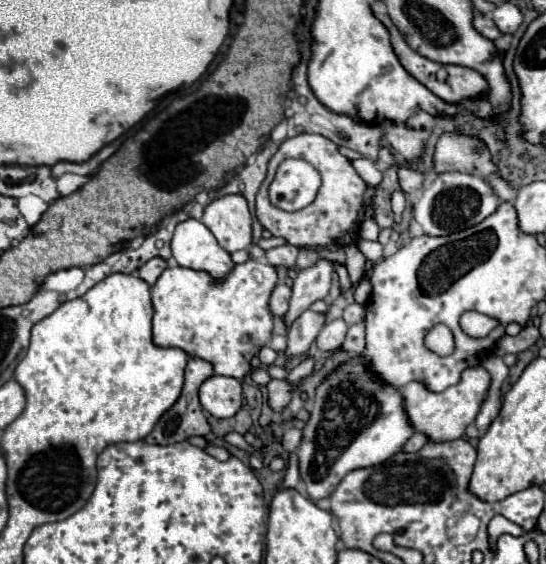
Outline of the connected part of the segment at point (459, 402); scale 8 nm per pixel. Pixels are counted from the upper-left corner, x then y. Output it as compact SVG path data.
M477 365L471 369L465 369L461 375L461 381L441 393L429 393L421 383L409 383L401 389L403 403L405 403L405 413L409 417L411 427L417 433L423 433L429 437L431 443L443 443L443 441L455 441L463 437L467 425L471 425L479 413L479 407L487 395L489 389L489 373Z

